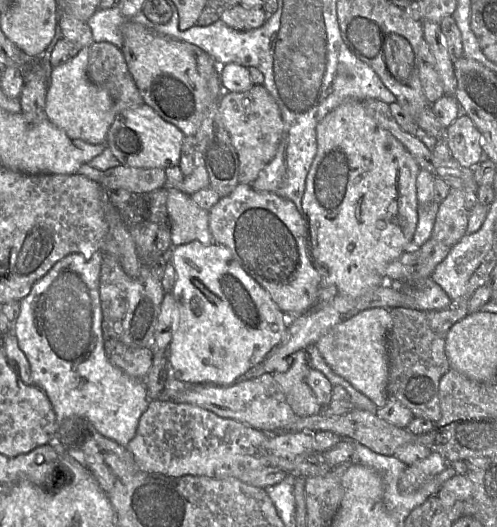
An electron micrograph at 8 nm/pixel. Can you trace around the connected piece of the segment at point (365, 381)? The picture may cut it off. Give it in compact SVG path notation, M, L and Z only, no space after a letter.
M381 307L360 311L332 327L315 343L332 371L347 380L378 408L382 408L388 400L386 334L392 324L390 311L391 309Z

